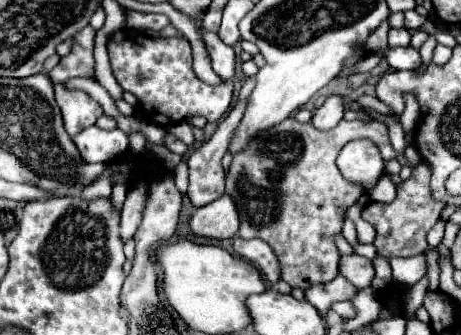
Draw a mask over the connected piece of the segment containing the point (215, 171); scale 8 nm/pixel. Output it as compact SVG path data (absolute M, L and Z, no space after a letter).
M238 102L232 112L218 124L216 132L204 140L188 158L188 174L190 174L190 184L188 184L188 198L194 206L204 206L204 204L210 204L214 202L216 198L220 198L224 194L224 170L222 170L222 156L226 154L226 148L228 148L228 142L234 134L234 130L238 128L240 120L242 120L242 114L244 114L244 108L246 108L246 102Z

